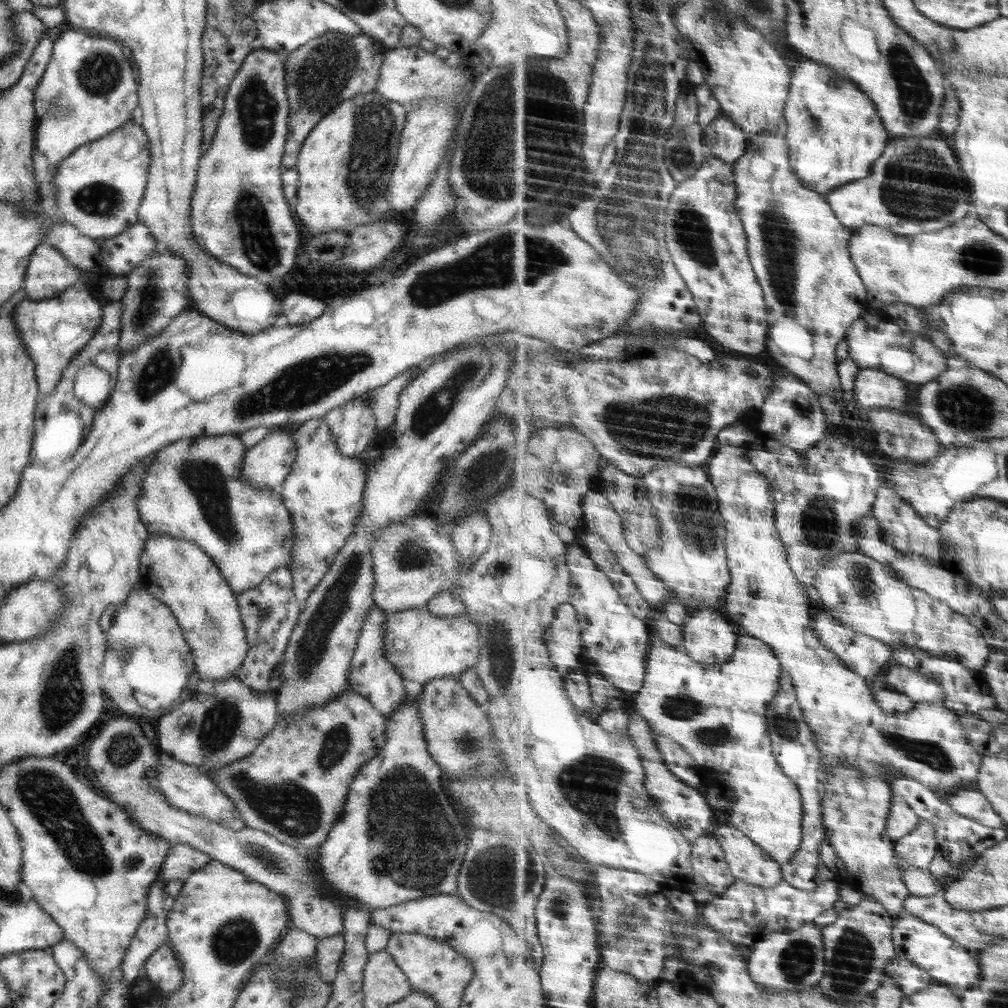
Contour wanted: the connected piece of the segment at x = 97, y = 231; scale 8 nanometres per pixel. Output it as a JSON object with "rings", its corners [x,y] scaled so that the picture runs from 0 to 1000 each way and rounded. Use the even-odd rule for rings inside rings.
{"rings":[[[137,113],[119,128],[98,137],[96,140],[78,145],[69,155],[65,155],[56,173],[54,173],[54,184],[56,184],[56,197],[58,207],[62,215],[81,234],[100,239],[116,235],[122,228],[137,221],[137,208],[141,194],[147,181],[147,169],[149,169],[149,140],[137,121]]]}

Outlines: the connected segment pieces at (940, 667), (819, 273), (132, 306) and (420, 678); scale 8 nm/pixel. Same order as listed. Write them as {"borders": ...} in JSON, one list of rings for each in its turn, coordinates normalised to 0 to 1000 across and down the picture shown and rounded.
{"borders":[[[[890,642],[887,644],[887,655],[894,660],[913,666],[913,669],[917,669],[917,671],[921,670],[921,673],[927,673],[927,675],[935,677],[937,685],[938,685],[938,700],[948,705],[952,710],[956,708],[972,708],[977,703],[990,702],[990,692],[985,689],[985,685],[980,683],[975,667],[959,662],[957,658],[952,657],[950,654],[933,649],[928,650],[926,647],[910,642]]],[[[781,124],[766,132],[744,137],[742,167],[730,167],[734,194],[730,206],[743,232],[743,249],[759,288],[763,320],[790,317],[804,323],[808,337],[808,357],[770,355],[770,359],[792,372],[813,391],[837,395],[831,343],[841,333],[847,319],[862,302],[862,288],[851,268],[843,241],[848,228],[835,223],[822,197],[798,185],[784,160]]],[[[164,246],[161,250],[155,248],[153,254],[145,256],[145,260],[141,260],[137,266],[124,273],[126,287],[119,298],[121,299],[121,329],[117,339],[119,353],[125,352],[143,336],[153,334],[161,326],[165,326],[167,320],[177,311],[190,305],[185,268],[181,256],[177,256],[173,250]]],[[[399,605],[383,611],[383,635],[381,650],[397,666],[399,673],[421,680],[432,672],[454,673],[462,665],[470,666],[476,653],[474,619],[466,610],[436,612],[425,605]]]]}

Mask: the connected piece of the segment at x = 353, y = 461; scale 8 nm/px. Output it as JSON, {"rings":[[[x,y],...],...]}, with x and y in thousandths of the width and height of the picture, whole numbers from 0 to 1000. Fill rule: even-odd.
{"rings":[[[312,414],[298,420],[289,433],[292,435],[295,454],[281,478],[278,490],[292,521],[292,542],[287,565],[292,589],[301,604],[304,593],[327,566],[335,546],[340,544],[343,534],[351,528],[351,520],[359,510],[364,467],[363,458],[358,458],[356,453],[338,450],[321,414]]]}

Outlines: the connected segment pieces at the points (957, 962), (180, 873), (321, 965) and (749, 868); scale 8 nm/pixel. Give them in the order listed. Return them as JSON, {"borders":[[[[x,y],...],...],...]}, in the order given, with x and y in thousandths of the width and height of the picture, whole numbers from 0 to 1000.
{"borders":[[[[899,901],[893,904],[893,908],[888,911],[886,935],[890,940],[891,948],[911,955],[911,958],[925,964],[929,972],[944,976],[944,982],[954,988],[960,980],[968,978],[968,974],[973,972],[974,954],[970,954],[967,946],[954,939],[952,935],[938,927],[931,919],[905,908],[905,905]]],[[[173,838],[165,847],[155,872],[179,872],[184,875],[190,865],[204,859],[210,852],[208,848],[188,838]]],[[[340,926],[331,927],[314,935],[313,956],[319,971],[326,976],[332,972],[341,940]]],[[[714,818],[706,827],[716,836],[724,861],[733,873],[755,880],[769,880],[779,874],[777,858],[732,820]]]]}

